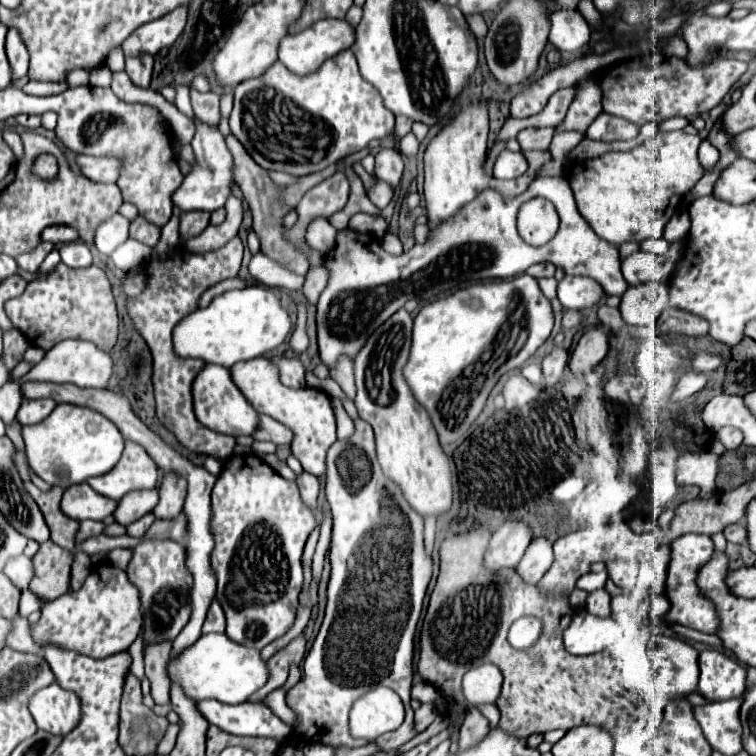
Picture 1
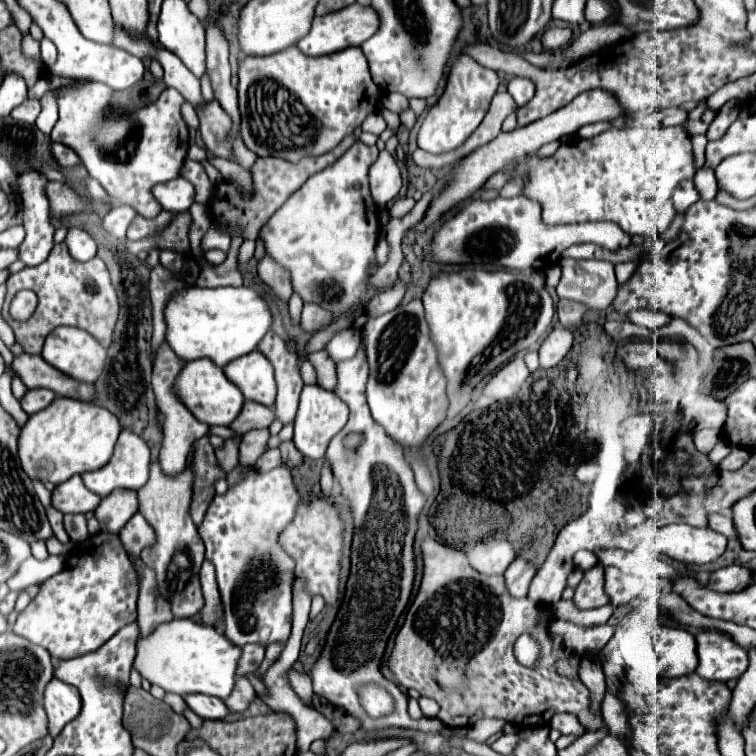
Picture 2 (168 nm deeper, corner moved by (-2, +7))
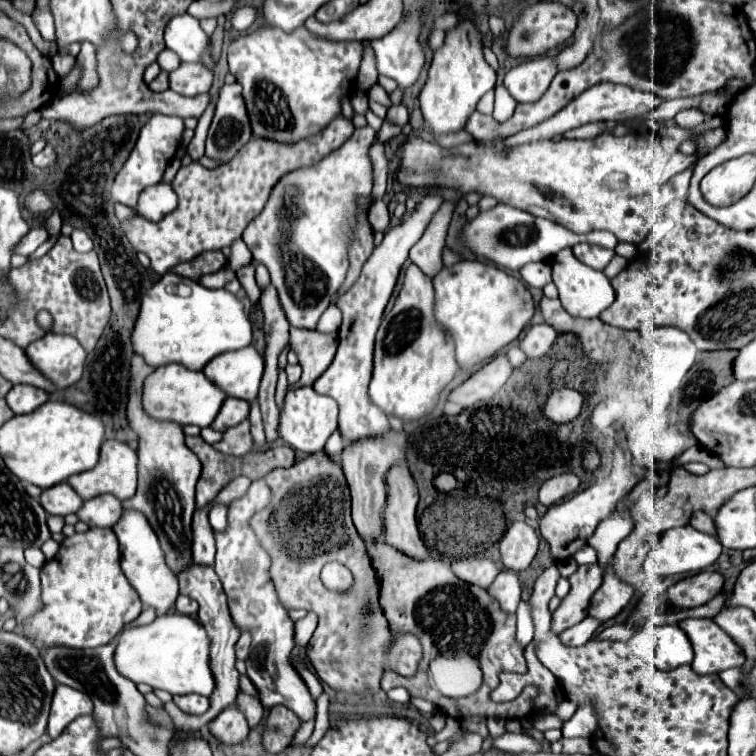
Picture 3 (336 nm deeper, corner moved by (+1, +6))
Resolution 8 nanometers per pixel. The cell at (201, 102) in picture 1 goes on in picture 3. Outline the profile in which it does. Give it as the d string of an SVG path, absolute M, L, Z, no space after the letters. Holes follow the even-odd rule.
M191 14L173 16L165 26L165 48L173 50L181 62L201 64L201 56L209 48L209 36Z

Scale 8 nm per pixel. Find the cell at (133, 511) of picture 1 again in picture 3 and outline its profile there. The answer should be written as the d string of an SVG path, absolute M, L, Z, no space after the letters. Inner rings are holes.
M101 494L87 500L81 506L81 512L77 512L79 520L87 522L89 526L101 526L101 528L113 528L119 522L121 514L123 514L123 502L111 494Z

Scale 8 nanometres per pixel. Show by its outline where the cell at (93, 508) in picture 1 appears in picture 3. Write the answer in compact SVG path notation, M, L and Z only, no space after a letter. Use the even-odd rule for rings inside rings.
M61 482L57 486L43 490L39 502L47 510L47 514L67 516L67 514L75 514L81 508L83 498L67 482Z

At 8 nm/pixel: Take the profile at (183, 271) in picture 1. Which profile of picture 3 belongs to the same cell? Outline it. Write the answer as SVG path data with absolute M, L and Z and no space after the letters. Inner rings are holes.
M213 250L213 252L199 254L199 256L192 261L179 264L169 270L169 272L197 281L201 274L217 272L217 270L221 270L225 264L227 264L227 258L223 256L223 252Z

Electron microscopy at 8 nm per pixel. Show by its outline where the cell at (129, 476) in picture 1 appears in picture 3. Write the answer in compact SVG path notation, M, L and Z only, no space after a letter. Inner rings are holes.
M105 440L101 446L101 454L99 454L99 462L95 468L75 474L71 476L67 482L73 486L73 490L83 498L83 500L91 500L99 494L113 494L119 500L127 500L135 494L137 488L137 452L125 444L125 442L117 442L117 440Z

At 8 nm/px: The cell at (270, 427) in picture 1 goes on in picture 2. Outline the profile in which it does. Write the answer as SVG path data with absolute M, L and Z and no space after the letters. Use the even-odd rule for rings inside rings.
M244 401L240 415L238 415L228 427L230 427L234 433L244 435L246 431L252 431L252 429L270 427L272 419L274 419L274 413L272 413L270 407L260 405L260 403L256 403L256 401Z

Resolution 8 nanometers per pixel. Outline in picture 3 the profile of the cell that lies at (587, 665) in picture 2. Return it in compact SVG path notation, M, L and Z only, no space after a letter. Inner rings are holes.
M581 704L581 708L577 708L577 712L561 728L565 738L591 738L595 730L597 712L593 712L593 704Z

